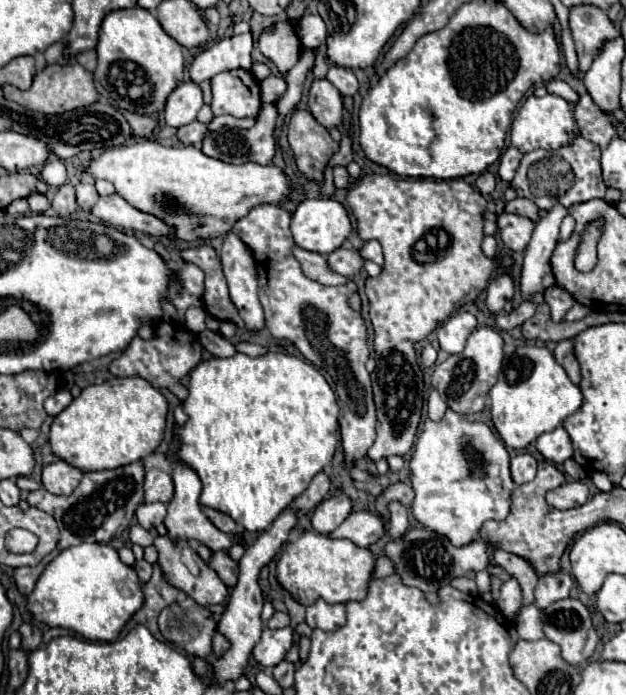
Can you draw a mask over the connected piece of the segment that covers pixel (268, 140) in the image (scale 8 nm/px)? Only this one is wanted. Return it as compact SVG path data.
M262 106L260 110L260 118L256 122L256 126L248 128L248 130L238 130L238 128L222 128L218 132L210 132L204 142L202 142L202 152L206 156L218 158L222 162L230 162L230 164L242 164L242 162L258 162L258 164L270 164L274 150L276 150L276 142L274 142L274 122L276 122L276 106Z

